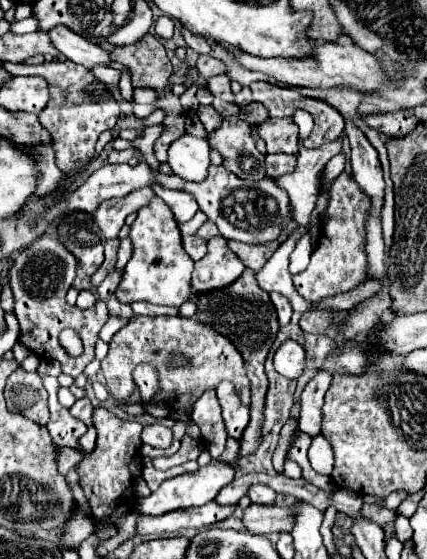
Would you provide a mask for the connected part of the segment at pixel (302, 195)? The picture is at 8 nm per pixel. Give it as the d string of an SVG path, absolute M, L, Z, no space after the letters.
M342 139L322 145L318 149L312 149L312 151L300 147L296 169L274 181L278 183L278 187L288 191L288 197L294 207L294 217L300 225L308 225L308 217L320 193L320 173L324 165L328 163L328 159L340 153L340 143Z

